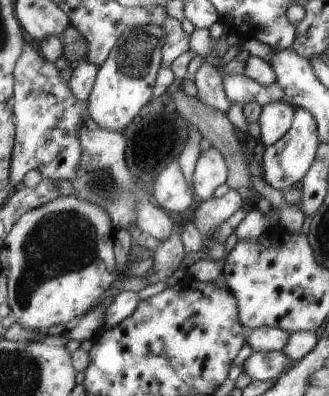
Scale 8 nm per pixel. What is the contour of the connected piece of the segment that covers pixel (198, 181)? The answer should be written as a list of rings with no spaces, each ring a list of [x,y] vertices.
[[[208,144],[201,150],[193,174],[192,189],[201,199],[209,199],[219,185],[229,179],[229,167],[224,155],[217,147]]]

